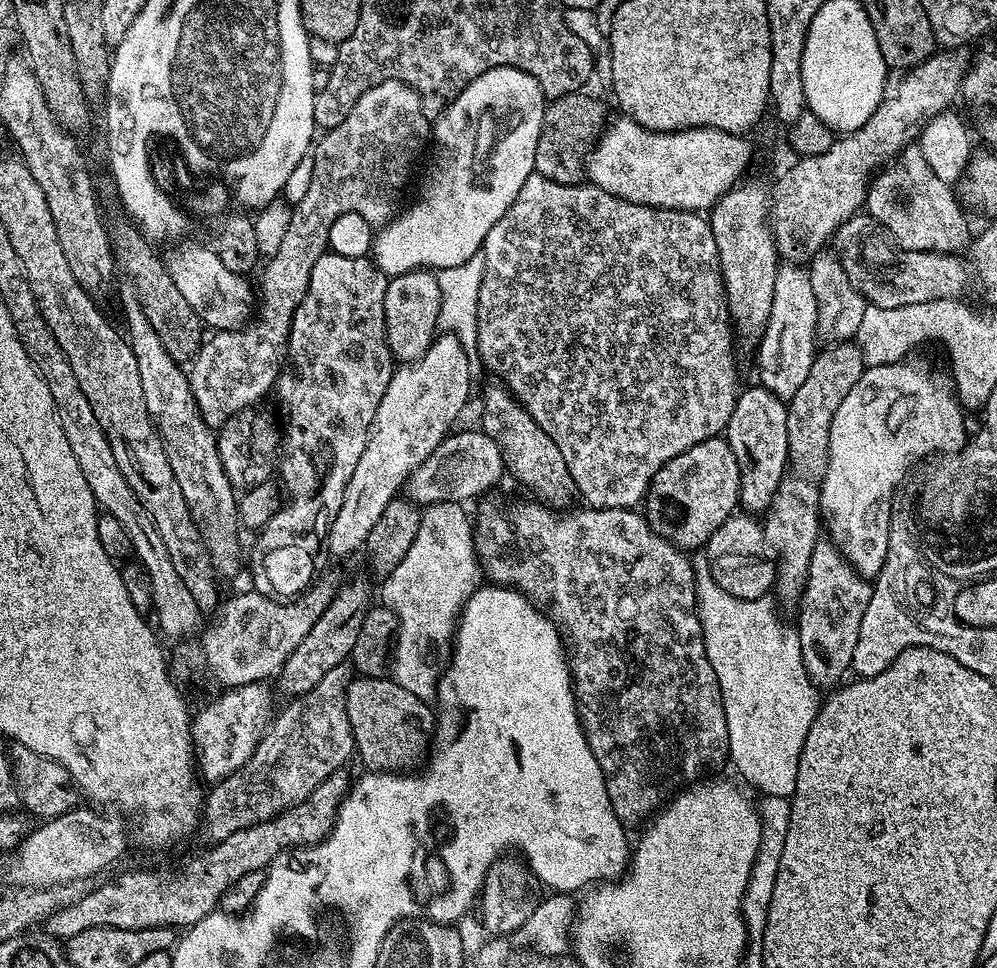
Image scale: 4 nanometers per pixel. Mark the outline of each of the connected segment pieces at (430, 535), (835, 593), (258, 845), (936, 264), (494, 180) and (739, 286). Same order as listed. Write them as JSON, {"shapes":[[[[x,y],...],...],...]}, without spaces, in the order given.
{"shapes":[[[[454,500],[429,504],[421,511],[418,534],[406,550],[406,558],[394,566],[394,570],[379,585],[378,596],[386,607],[396,615],[396,639],[390,653],[390,676],[402,690],[410,690],[419,700],[432,702],[436,699],[436,683],[444,671],[452,654],[456,635],[456,621],[460,610],[482,584],[482,569],[476,559],[476,538],[474,524]]],[[[831,539],[817,540],[814,554],[810,554],[806,586],[798,605],[802,660],[806,674],[816,689],[835,689],[845,679],[843,676],[849,675],[854,646],[858,646],[858,629],[862,626],[862,614],[866,614],[866,606],[871,597],[872,584],[869,577],[863,576],[837,550]]],[[[341,770],[330,774],[326,782],[322,782],[295,808],[287,808],[282,814],[270,818],[266,822],[258,822],[254,826],[248,826],[246,830],[238,830],[230,834],[230,838],[213,843],[208,846],[201,856],[185,862],[181,868],[172,868],[169,872],[124,872],[105,884],[97,883],[82,898],[78,898],[73,904],[60,908],[53,912],[46,921],[47,935],[59,938],[66,942],[74,934],[81,930],[91,928],[117,928],[118,930],[142,930],[143,928],[171,928],[173,930],[188,930],[193,926],[199,926],[202,918],[206,918],[211,912],[217,911],[222,894],[242,878],[242,874],[251,872],[264,872],[279,852],[286,852],[290,848],[298,848],[305,844],[316,844],[328,836],[328,831],[336,824],[336,815],[340,809],[340,803],[350,787],[350,776],[347,771]]],[[[857,214],[850,217],[849,220],[847,220],[844,225],[836,231],[834,237],[834,251],[842,262],[842,270],[846,270],[846,278],[850,278],[850,282],[854,282],[854,286],[861,294],[863,294],[865,300],[874,306],[886,306],[887,308],[893,308],[894,306],[914,306],[914,302],[933,302],[934,299],[954,299],[965,295],[963,292],[964,287],[968,284],[968,268],[962,261],[960,261],[961,257],[959,255],[950,252],[919,252],[918,250],[902,248],[896,243],[896,239],[894,239],[893,236],[888,235],[888,233],[884,231],[884,228],[873,218],[873,216]]],[[[491,68],[474,78],[444,113],[435,117],[434,144],[436,140],[437,148],[432,152],[432,165],[420,184],[416,201],[389,224],[383,225],[372,241],[371,259],[385,276],[406,274],[414,268],[439,270],[461,266],[483,249],[486,234],[490,234],[494,222],[510,210],[518,198],[518,190],[522,190],[522,182],[535,173],[535,151],[545,105],[544,91],[530,74],[517,68]]],[[[741,182],[732,188],[710,209],[710,223],[714,242],[718,246],[720,272],[724,275],[724,297],[728,299],[728,314],[735,331],[752,342],[759,341],[770,322],[770,306],[774,306],[774,278],[782,263],[772,236],[770,209],[772,198],[769,185]]]]}

